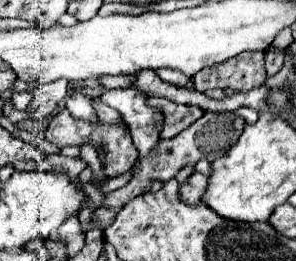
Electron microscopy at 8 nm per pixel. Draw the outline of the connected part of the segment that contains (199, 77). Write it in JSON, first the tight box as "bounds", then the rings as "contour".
{"bounds":[194,51,266,91],"contour":[[[262,51],[240,53],[230,61],[222,61],[222,65],[212,65],[194,75],[196,91],[206,89],[234,89],[234,91],[250,91],[260,87],[266,77]]]}

